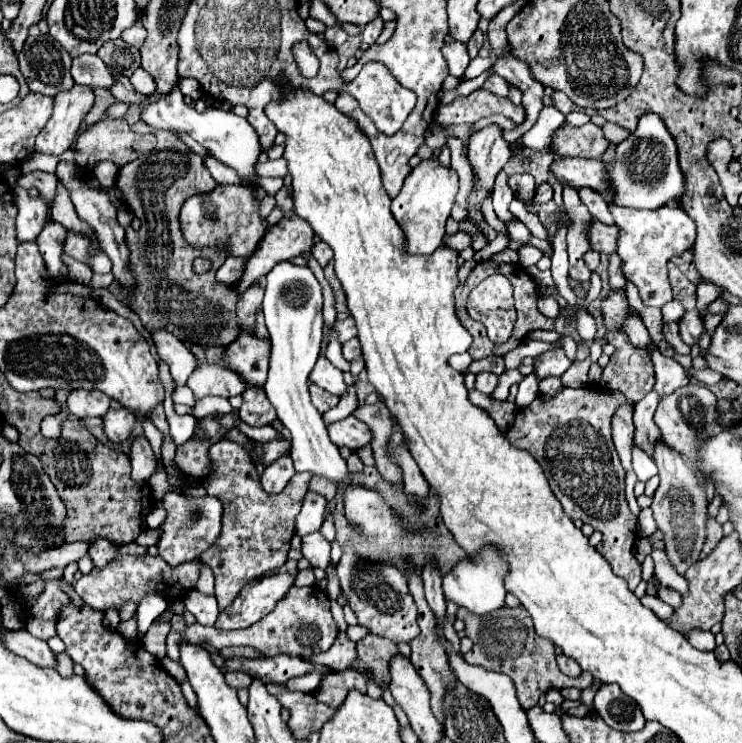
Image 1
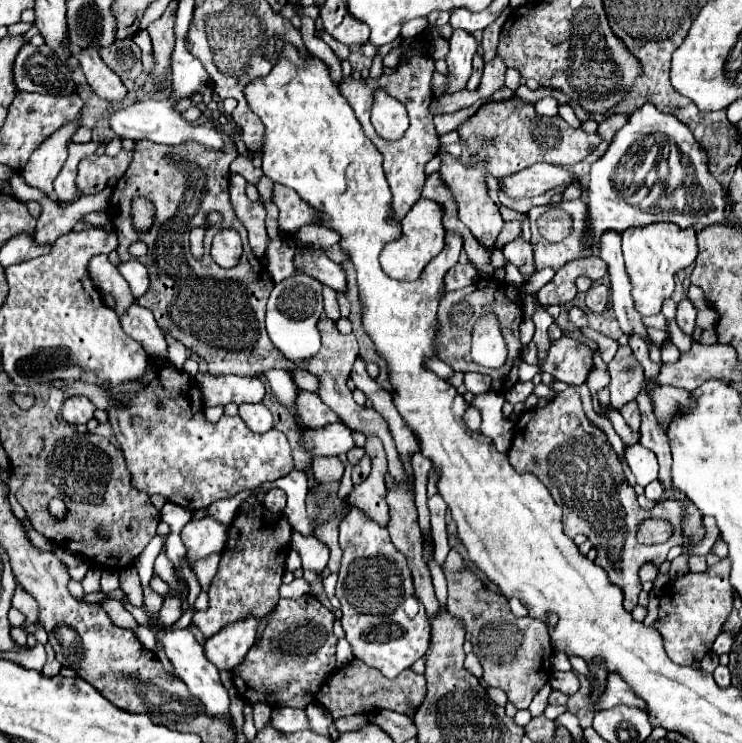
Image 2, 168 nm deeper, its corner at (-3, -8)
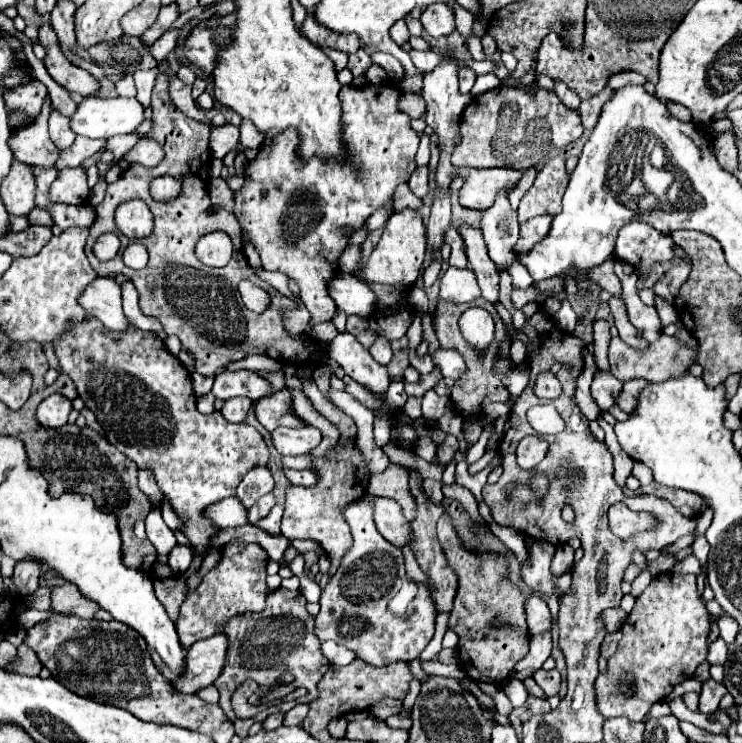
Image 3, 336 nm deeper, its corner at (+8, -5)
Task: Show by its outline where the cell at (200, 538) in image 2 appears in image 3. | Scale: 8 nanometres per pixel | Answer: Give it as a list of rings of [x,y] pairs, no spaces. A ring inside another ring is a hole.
[[[166,496],[162,498],[162,518],[164,518],[164,522],[166,522],[166,526],[168,526],[170,530],[180,530],[180,528],[182,528],[182,520],[180,520],[178,514],[172,510],[172,506],[168,504],[168,498],[166,498]]]

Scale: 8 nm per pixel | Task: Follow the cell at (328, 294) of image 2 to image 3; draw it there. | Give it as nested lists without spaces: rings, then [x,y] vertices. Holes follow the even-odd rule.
[[[364,84],[364,86],[346,86],[340,90],[342,104],[342,136],[348,152],[348,160],[344,164],[320,164],[320,160],[308,160],[308,164],[300,164],[296,160],[296,148],[300,144],[300,136],[292,132],[280,132],[268,148],[260,146],[256,158],[244,170],[244,186],[234,192],[234,214],[240,222],[242,242],[252,244],[260,258],[264,270],[284,272],[288,278],[296,280],[302,290],[302,302],[310,312],[310,324],[304,330],[306,336],[312,336],[312,326],[318,322],[332,320],[336,312],[336,304],[328,294],[328,284],[332,276],[338,272],[338,260],[348,246],[348,238],[352,232],[360,230],[366,218],[378,208],[392,208],[394,188],[402,182],[408,182],[410,174],[416,170],[416,150],[418,150],[418,134],[410,128],[410,116],[398,110],[400,92],[392,88],[392,84]],[[260,190],[268,194],[262,196]],[[344,228],[344,230],[342,230]]]

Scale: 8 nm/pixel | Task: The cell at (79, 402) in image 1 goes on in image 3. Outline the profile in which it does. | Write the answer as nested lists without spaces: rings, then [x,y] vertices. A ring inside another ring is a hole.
[[[52,394],[40,402],[36,410],[36,420],[44,428],[60,428],[68,422],[72,402],[62,394]]]

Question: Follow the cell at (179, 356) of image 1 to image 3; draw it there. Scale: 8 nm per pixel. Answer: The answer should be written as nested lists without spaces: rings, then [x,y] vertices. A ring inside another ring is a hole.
[[[94,278],[80,294],[80,306],[88,316],[98,318],[110,330],[128,328],[128,320],[122,312],[120,286],[112,278]]]

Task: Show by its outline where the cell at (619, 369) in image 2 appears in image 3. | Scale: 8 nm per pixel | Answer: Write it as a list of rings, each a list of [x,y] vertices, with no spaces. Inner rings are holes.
[[[662,334],[656,342],[648,344],[648,348],[644,348],[644,350],[630,348],[628,344],[624,344],[620,340],[620,336],[616,336],[610,340],[608,360],[610,360],[610,372],[622,382],[628,382],[634,378],[644,378],[648,382],[664,382],[668,378],[682,376],[684,372],[688,372],[688,366],[694,360],[694,352],[680,346],[674,336],[666,336],[666,334]]]

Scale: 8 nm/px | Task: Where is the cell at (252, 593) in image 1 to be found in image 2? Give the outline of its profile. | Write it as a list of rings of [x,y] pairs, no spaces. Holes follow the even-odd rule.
[[[247,615],[233,625],[223,627],[219,633],[205,641],[207,659],[217,665],[217,669],[231,671],[235,669],[255,641],[259,619],[255,615]]]

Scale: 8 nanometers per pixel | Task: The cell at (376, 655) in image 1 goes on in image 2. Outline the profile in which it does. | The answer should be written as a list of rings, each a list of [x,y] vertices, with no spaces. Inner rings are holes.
[[[353,659],[345,667],[341,667],[321,689],[319,695],[315,697],[319,705],[323,705],[333,719],[345,717],[345,715],[355,715],[359,711],[379,711],[379,709],[393,709],[405,715],[411,715],[417,711],[425,697],[425,675],[417,675],[411,669],[401,671],[395,679],[385,679],[381,671],[375,671],[373,667],[367,667],[361,659]],[[365,677],[365,685],[363,685]]]

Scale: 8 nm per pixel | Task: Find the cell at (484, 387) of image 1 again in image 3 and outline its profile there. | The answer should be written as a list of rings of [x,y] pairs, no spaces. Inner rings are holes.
[[[438,348],[432,356],[432,362],[434,366],[442,372],[444,378],[452,378],[452,380],[458,380],[464,370],[466,370],[466,364],[464,364],[464,358],[460,356],[460,352],[456,350],[442,350]]]

